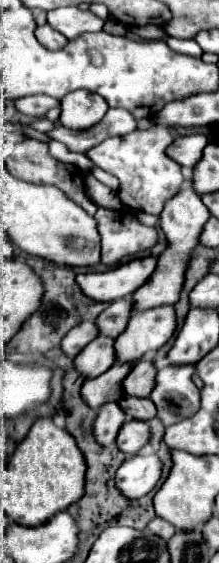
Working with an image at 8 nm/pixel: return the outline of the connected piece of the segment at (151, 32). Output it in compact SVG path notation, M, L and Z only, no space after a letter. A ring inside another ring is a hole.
M145 25L145 27L137 27L135 35L139 35L141 39L163 39L165 31L155 25Z

